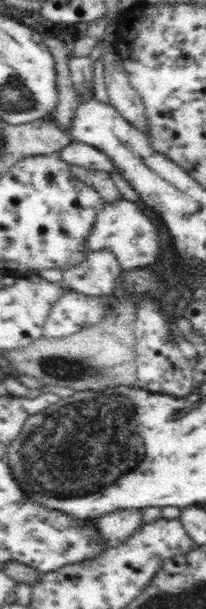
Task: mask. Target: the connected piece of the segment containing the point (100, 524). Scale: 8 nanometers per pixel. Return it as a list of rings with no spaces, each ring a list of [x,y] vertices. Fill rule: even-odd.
[[[118,509],[94,521],[102,542],[112,546],[112,541],[124,541],[142,527],[141,509]]]

